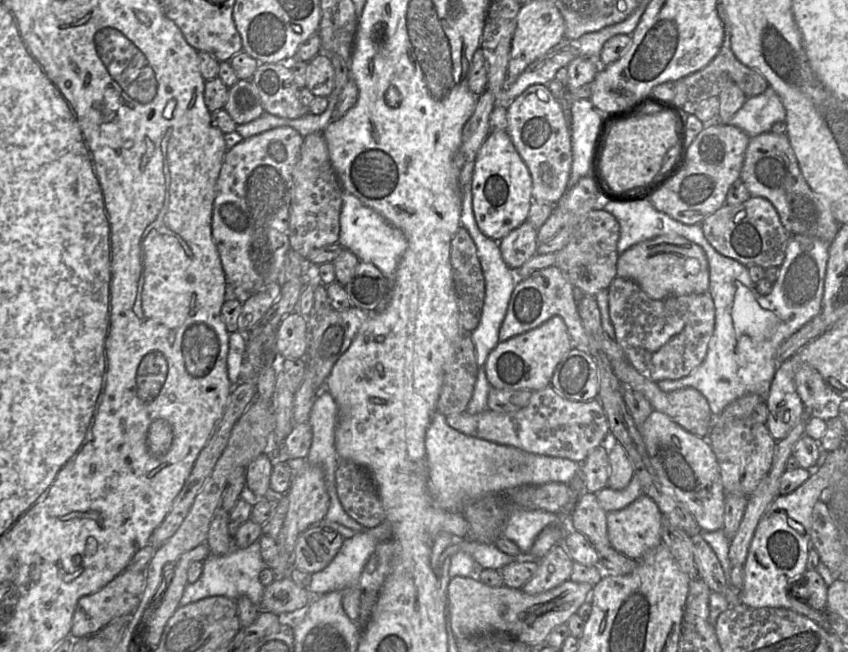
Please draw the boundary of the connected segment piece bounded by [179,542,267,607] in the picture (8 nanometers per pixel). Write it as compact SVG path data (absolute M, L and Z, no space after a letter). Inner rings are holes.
M258 542L244 549L233 548L225 555L210 554L203 561L203 571L198 580L185 586L179 606L185 606L212 596L224 596L233 600L246 596L255 606L259 607L265 589L259 580L259 575L264 568L267 568L267 565L261 557Z

